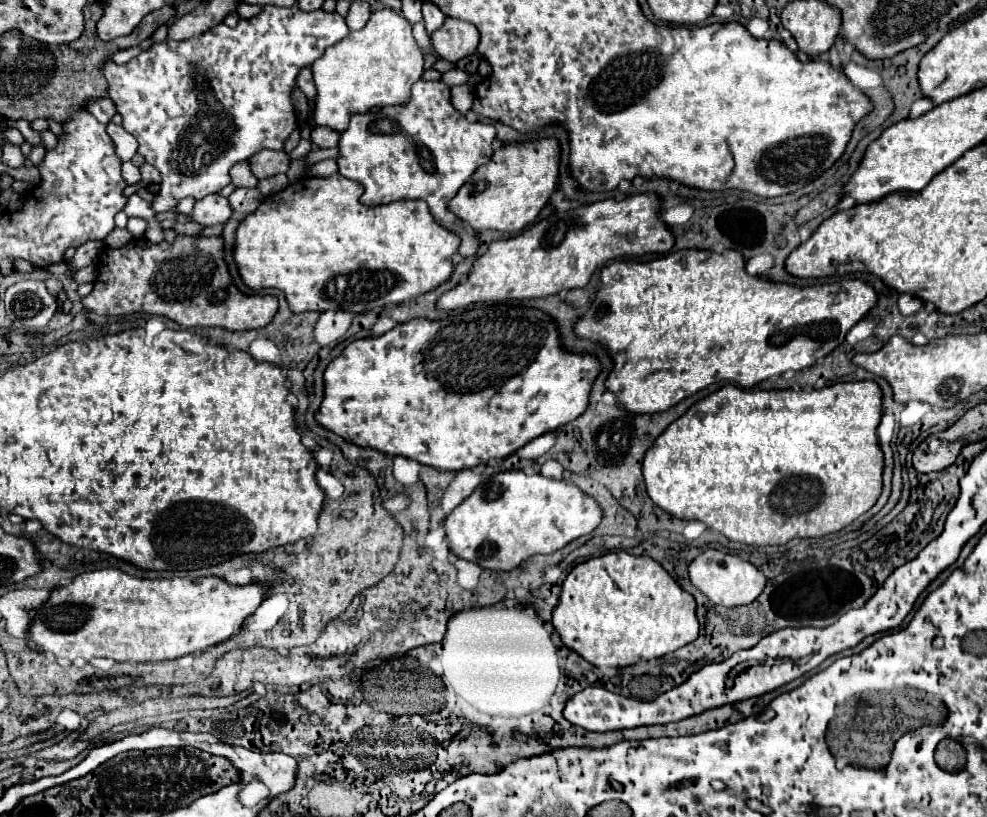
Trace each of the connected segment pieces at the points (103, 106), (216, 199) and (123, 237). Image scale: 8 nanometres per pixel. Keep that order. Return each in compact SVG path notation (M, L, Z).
M99 98L99 100L91 100L85 104L85 110L91 112L101 124L109 124L111 118L115 116L115 104L111 98Z
M209 194L195 202L193 210L189 212L191 222L197 222L201 226L213 226L213 224L225 224L233 216L233 210L229 206L229 200L221 194Z
M113 228L113 232L105 238L105 244L109 246L109 248L121 248L121 246L125 246L129 240L133 238L133 234L127 230L127 228Z

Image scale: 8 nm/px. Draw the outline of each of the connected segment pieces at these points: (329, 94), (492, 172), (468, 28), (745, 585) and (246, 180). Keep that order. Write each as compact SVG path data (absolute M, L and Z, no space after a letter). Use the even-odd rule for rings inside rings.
M383 8L371 14L361 32L349 32L347 38L327 48L325 54L311 66L317 96L313 102L315 126L327 126L343 132L349 116L369 112L373 106L405 104L411 96L411 86L423 74L423 52L417 46L411 24L397 12Z
M543 138L537 142L525 142L525 144L505 144L499 150L493 152L489 164L483 164L473 172L471 182L463 184L449 200L449 210L463 222L467 222L473 230L499 230L499 232L521 232L525 226L529 226L539 210L549 202L549 196L555 192L557 186L557 174L559 174L559 144L555 138ZM477 180L485 180L483 190L477 190Z
M447 18L445 24L431 34L431 44L441 58L449 62L459 62L461 58L475 54L479 32L469 22Z
M705 550L701 556L697 556L689 564L689 580L691 584L701 590L713 604L721 606L741 606L753 602L765 588L767 580L765 576L747 560L733 556L733 554L723 554L719 550Z
M237 162L231 168L231 178L233 178L235 186L245 186L245 188L255 188L257 186L257 178L253 176L247 162Z

